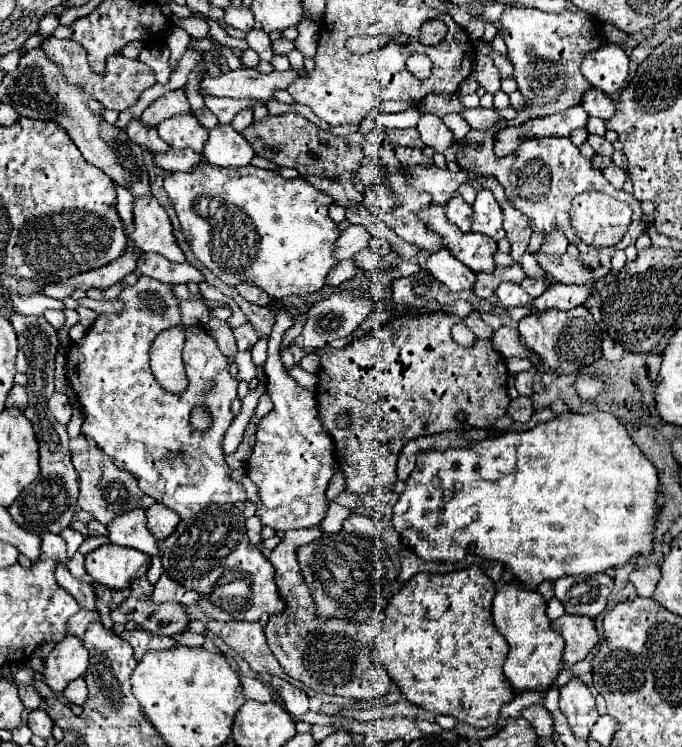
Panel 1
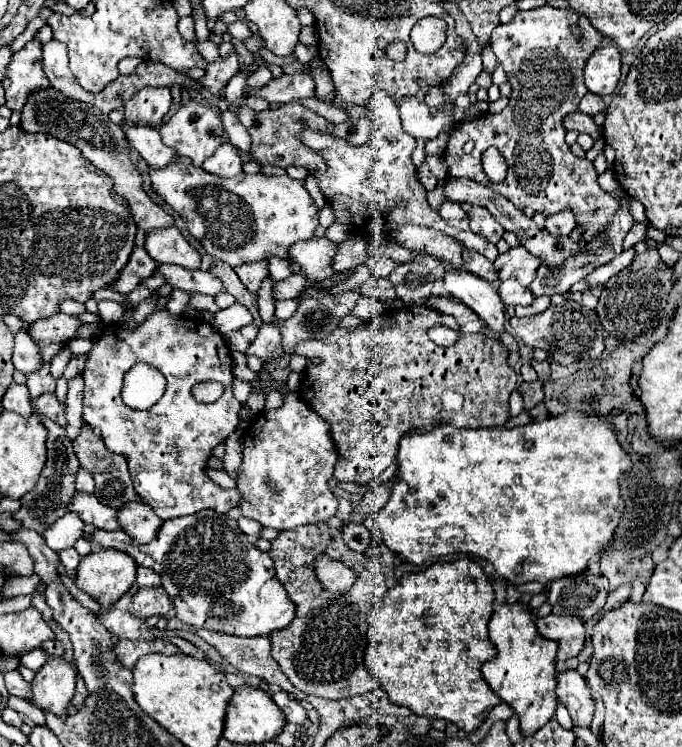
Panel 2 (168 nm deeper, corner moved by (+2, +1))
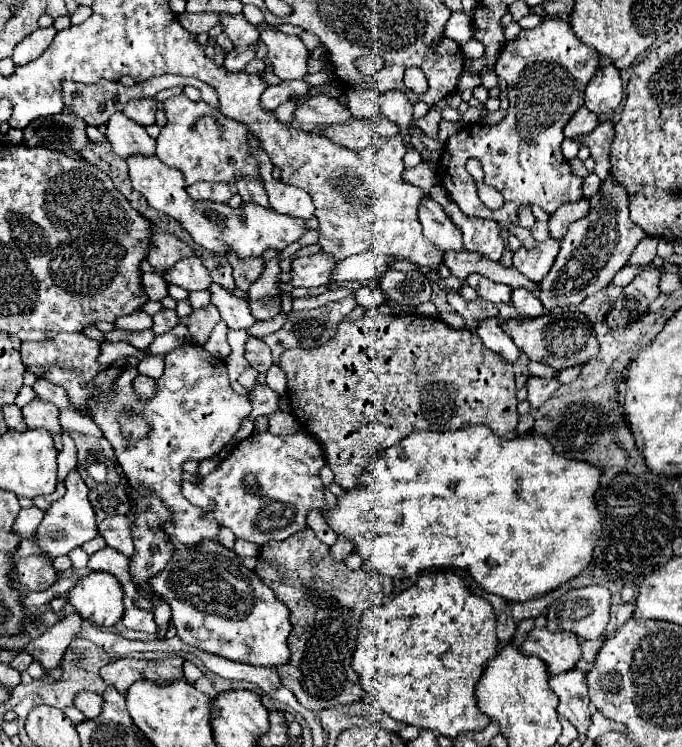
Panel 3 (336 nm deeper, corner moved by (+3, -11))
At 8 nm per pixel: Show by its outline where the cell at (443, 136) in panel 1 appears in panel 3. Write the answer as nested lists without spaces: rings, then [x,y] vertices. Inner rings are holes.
[[[390,90],[390,92],[382,94],[380,96],[380,112],[400,128],[400,134],[406,136],[412,130],[412,122],[414,122],[412,104],[404,92]]]

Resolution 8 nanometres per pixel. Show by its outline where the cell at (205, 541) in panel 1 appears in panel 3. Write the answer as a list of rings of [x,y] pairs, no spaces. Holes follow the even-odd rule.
[[[202,540],[194,548],[192,546],[176,546],[174,552],[172,552],[172,556],[170,556],[170,560],[168,560],[168,564],[166,564],[166,568],[162,572],[158,572],[156,576],[152,576],[152,580],[148,580],[144,586],[150,592],[156,592],[158,596],[162,596],[170,604],[170,608],[172,608],[172,624],[176,626],[176,636],[182,642],[186,642],[186,644],[190,644],[190,646],[194,646],[198,650],[224,656],[228,660],[238,660],[238,662],[246,662],[246,664],[254,664],[254,666],[280,666],[280,664],[288,662],[290,652],[288,652],[286,640],[288,640],[288,634],[290,634],[290,610],[280,600],[276,600],[274,592],[258,578],[258,574],[254,570],[250,570],[250,568],[246,568],[242,564],[242,558],[232,548],[226,548],[220,542],[216,542],[216,540]]]

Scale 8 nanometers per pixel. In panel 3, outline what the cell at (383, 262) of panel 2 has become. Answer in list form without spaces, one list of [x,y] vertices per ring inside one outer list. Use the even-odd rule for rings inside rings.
[[[366,284],[356,292],[356,302],[368,310],[376,308],[382,300],[384,300],[384,292],[382,292],[380,284]]]

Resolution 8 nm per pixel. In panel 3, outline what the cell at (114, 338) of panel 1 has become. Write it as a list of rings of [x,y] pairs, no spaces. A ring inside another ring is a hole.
[[[188,342],[164,354],[164,362],[164,374],[156,380],[156,398],[148,402],[138,400],[132,390],[134,368],[126,368],[116,380],[114,392],[100,396],[90,404],[90,414],[100,426],[104,438],[112,444],[116,464],[122,468],[128,486],[132,486],[138,494],[144,494],[146,490],[156,494],[170,510],[170,520],[162,524],[164,532],[168,532],[180,544],[198,544],[202,538],[214,540],[220,524],[212,512],[190,504],[180,494],[182,466],[188,460],[206,460],[216,456],[226,444],[230,444],[232,436],[240,428],[242,418],[248,416],[252,408],[248,396],[232,392],[224,360],[212,356],[202,346]],[[122,412],[140,416],[150,426],[148,434],[136,442],[124,434],[118,422],[118,414]]]

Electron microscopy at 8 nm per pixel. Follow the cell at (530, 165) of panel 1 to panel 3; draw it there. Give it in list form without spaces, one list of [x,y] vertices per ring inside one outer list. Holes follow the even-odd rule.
[[[560,18],[542,20],[540,26],[532,30],[520,30],[520,34],[506,42],[498,60],[496,60],[496,74],[508,82],[508,100],[510,106],[506,116],[500,124],[486,126],[486,124],[466,124],[460,128],[458,134],[450,136],[444,146],[444,154],[438,162],[438,176],[440,184],[448,190],[450,198],[458,204],[458,208],[468,216],[492,218],[500,224],[510,224],[518,220],[520,208],[540,206],[546,214],[554,214],[558,206],[568,202],[578,202],[584,198],[582,194],[582,178],[574,176],[568,160],[564,158],[560,144],[564,140],[564,126],[574,116],[574,112],[584,104],[584,88],[594,76],[598,68],[598,52],[576,38],[570,24]],[[468,158],[478,158],[484,168],[484,184],[496,188],[504,196],[504,206],[498,210],[486,208],[478,198],[478,184],[466,172],[464,162]]]

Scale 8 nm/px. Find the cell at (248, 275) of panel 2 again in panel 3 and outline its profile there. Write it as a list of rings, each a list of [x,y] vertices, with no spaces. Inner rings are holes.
[[[256,258],[256,260],[234,260],[230,262],[234,268],[234,280],[236,286],[244,292],[248,292],[250,284],[258,280],[258,276],[264,272],[264,260]]]

